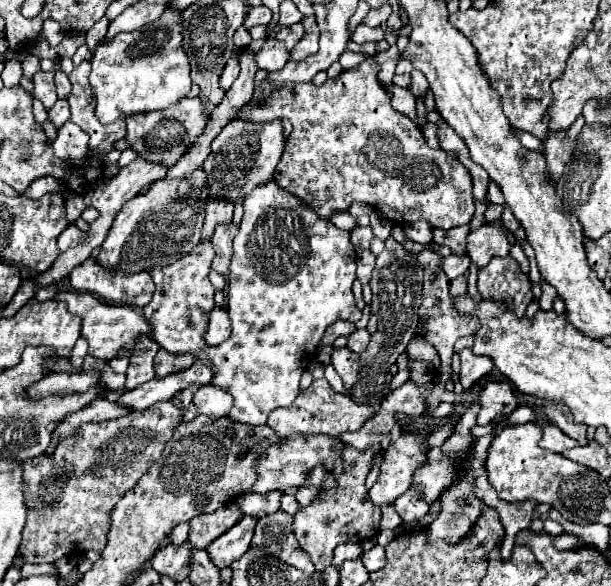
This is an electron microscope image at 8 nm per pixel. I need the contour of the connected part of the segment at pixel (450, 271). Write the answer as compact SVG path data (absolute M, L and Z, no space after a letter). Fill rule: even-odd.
M449 255L441 263L441 267L443 267L443 271L447 273L449 279L455 279L455 277L463 275L469 265L471 265L471 261L467 259L467 255Z

